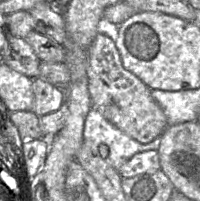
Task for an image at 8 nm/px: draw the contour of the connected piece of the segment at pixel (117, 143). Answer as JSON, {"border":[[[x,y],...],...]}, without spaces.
{"border":[[[91,108],[85,119],[83,139],[89,147],[107,145],[109,155],[106,161],[118,171],[137,153],[158,151],[162,135],[148,144],[142,144],[110,123],[97,109]]]}

